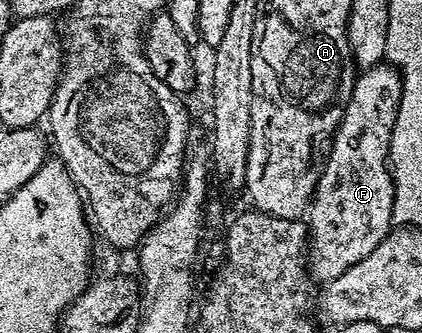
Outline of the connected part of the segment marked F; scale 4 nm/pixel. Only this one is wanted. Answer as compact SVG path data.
M389 63L355 76L348 107L334 130L308 210L308 270L315 282L336 279L390 234L394 180L390 174L392 127L402 98L402 74Z

